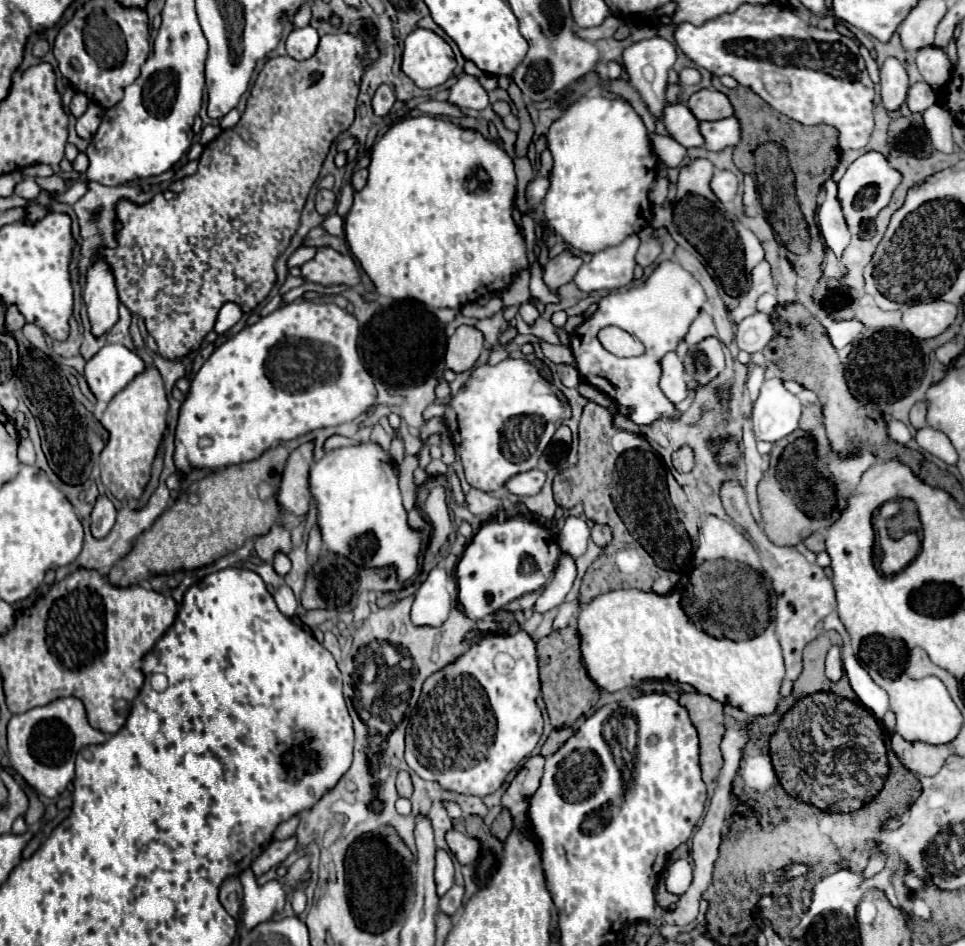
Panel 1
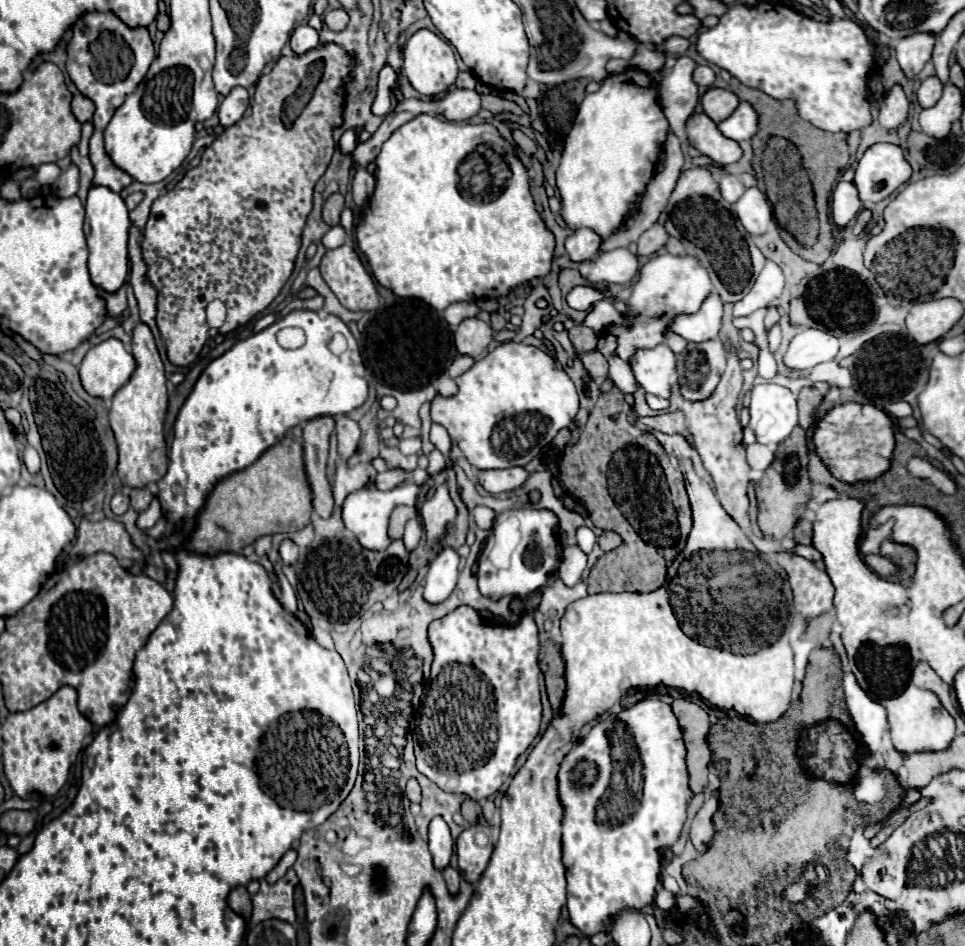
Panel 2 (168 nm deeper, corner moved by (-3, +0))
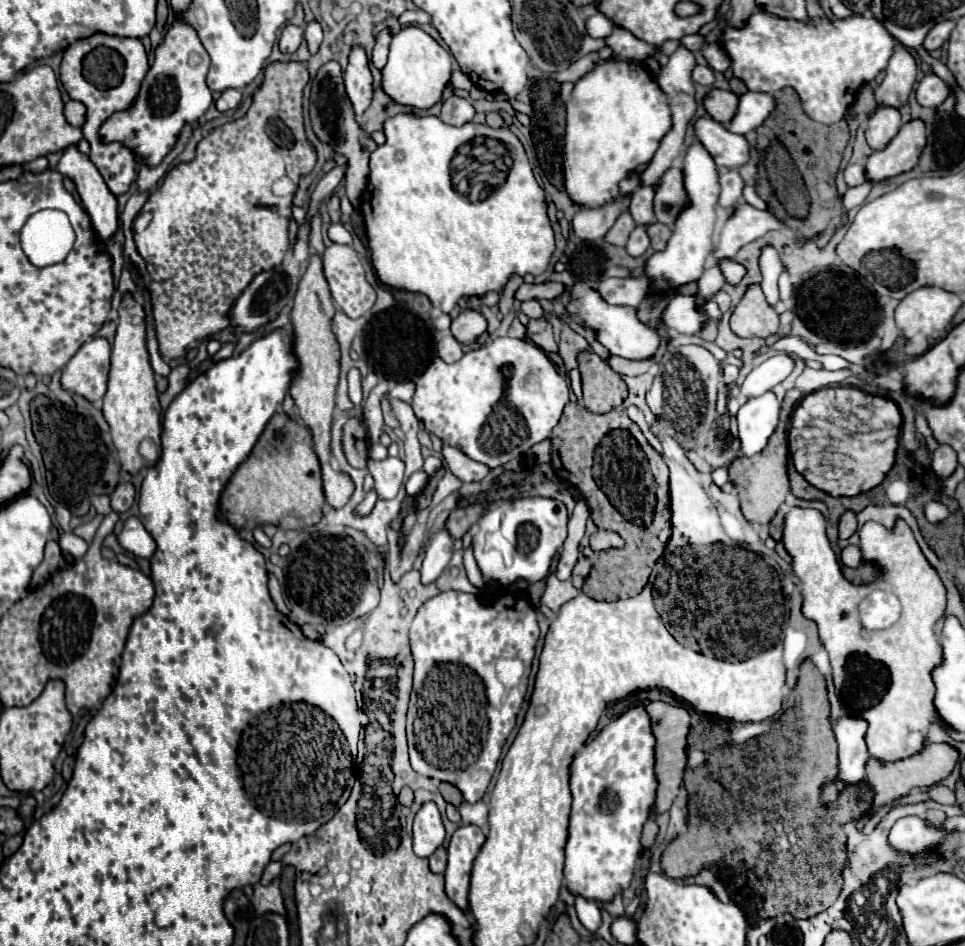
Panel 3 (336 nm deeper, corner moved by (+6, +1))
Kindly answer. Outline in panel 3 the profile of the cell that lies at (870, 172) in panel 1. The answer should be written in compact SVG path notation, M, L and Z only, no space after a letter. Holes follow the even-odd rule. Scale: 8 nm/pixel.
M909 121L881 151L873 151L865 163L865 179L879 183L917 165L921 147L925 147L925 123Z

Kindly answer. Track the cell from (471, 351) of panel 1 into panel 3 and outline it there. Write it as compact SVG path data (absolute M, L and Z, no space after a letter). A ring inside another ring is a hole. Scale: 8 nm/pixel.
M463 311L459 313L459 317L453 319L451 323L451 333L453 337L463 343L463 345L471 345L477 341L477 337L487 329L487 321L483 319L483 315L479 311Z

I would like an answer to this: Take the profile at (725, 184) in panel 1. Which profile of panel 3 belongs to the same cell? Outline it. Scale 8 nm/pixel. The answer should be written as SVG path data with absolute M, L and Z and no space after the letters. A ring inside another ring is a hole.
M727 171L719 175L719 185L721 185L721 195L719 195L719 205L721 207L733 207L741 199L741 191L745 181L737 171Z

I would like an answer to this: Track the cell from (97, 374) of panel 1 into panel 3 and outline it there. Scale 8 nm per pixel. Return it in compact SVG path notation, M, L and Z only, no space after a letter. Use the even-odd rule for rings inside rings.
M103 337L87 341L73 359L63 367L61 383L63 389L69 389L77 395L83 395L89 401L97 401L105 395L107 375L111 369L111 345Z

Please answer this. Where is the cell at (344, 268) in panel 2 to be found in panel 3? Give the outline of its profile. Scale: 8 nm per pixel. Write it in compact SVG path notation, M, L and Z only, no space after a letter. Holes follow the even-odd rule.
M333 243L323 253L323 273L331 289L333 301L351 319L365 315L373 301L375 291L365 279L363 263L349 245Z

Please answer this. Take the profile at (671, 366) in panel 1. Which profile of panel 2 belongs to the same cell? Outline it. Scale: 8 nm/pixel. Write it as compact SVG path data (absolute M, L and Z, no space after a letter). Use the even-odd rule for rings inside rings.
M666 344L638 348L630 360L636 382L650 394L668 398L670 376L676 372L676 356Z

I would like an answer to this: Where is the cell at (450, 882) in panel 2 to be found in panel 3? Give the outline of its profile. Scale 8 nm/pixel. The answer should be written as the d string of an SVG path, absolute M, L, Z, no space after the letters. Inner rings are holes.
M439 847L431 857L429 857L429 869L433 873L443 873L447 865L447 851L443 847Z

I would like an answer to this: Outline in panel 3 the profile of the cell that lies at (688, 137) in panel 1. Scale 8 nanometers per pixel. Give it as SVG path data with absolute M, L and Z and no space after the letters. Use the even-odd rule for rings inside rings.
M701 117L693 123L697 141L709 151L717 167L739 169L749 159L749 143L743 135L733 135L711 117Z

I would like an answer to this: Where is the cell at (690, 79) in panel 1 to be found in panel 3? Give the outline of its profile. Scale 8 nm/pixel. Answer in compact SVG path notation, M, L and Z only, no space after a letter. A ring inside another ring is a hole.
M697 65L697 67L693 69L693 81L701 83L701 85L711 85L713 79L715 79L715 77L713 77L713 69L707 67L707 65Z

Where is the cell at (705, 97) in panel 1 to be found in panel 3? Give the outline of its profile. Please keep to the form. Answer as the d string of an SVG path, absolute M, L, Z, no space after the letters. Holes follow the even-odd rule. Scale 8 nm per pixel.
M711 89L705 99L703 99L703 107L705 111L719 123L727 123L731 121L731 117L735 115L737 111L737 103L739 103L739 97L731 91L721 91L721 89Z

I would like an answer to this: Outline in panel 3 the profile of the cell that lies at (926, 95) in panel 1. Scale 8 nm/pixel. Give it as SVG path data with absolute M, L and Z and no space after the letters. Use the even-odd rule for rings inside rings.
M929 73L921 79L921 83L917 87L917 103L933 109L945 101L947 93L949 93L947 85L935 73Z

